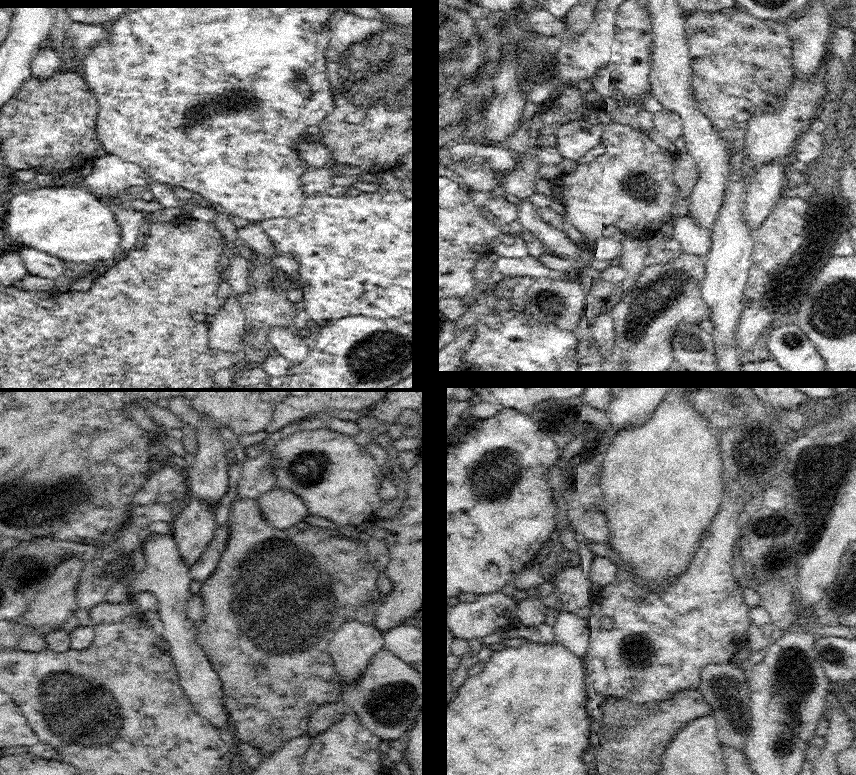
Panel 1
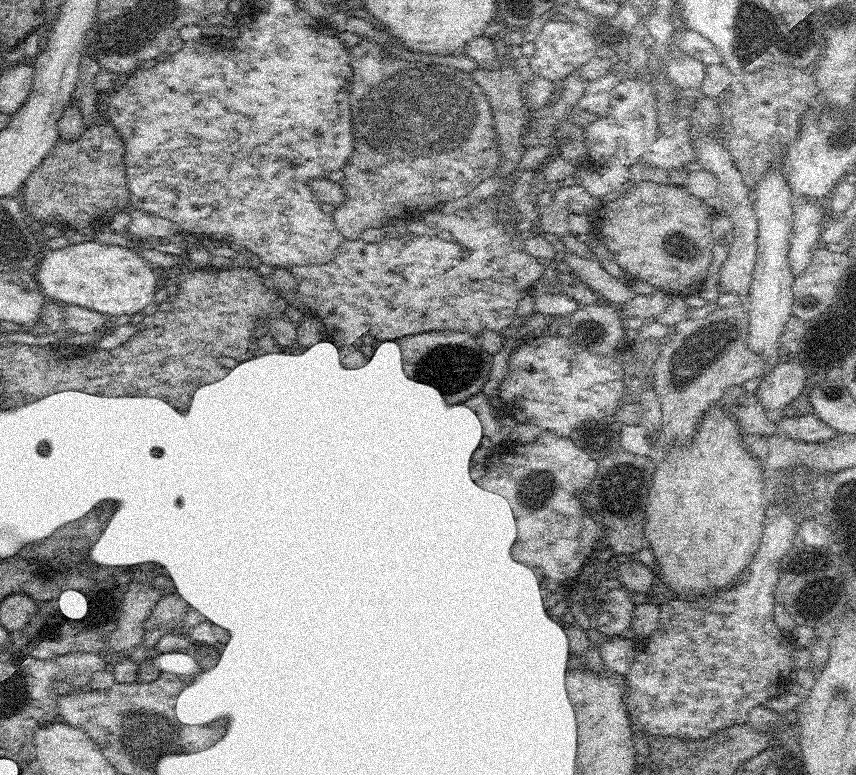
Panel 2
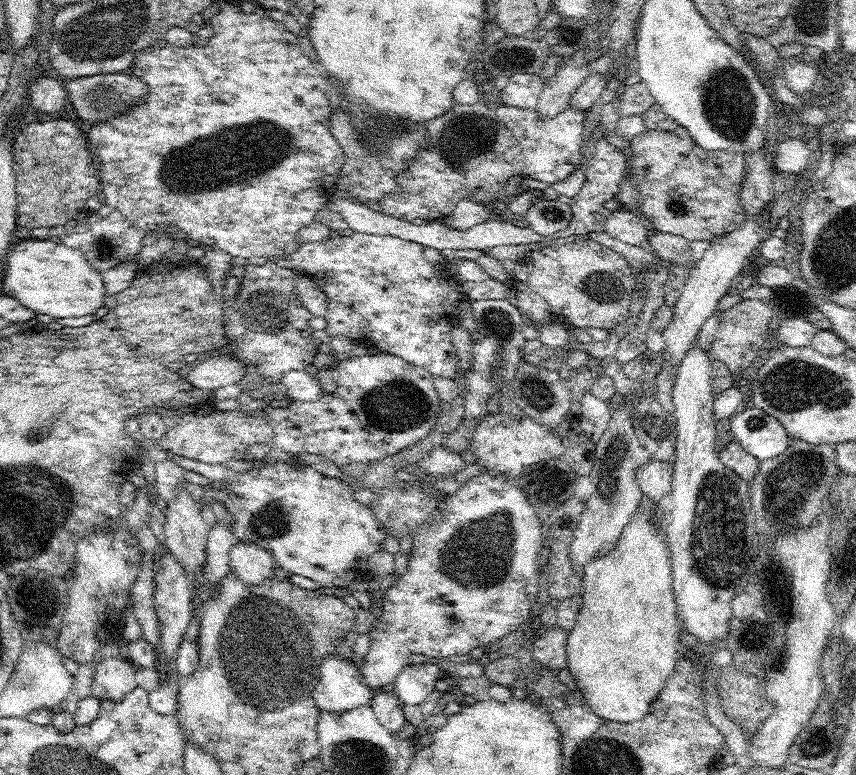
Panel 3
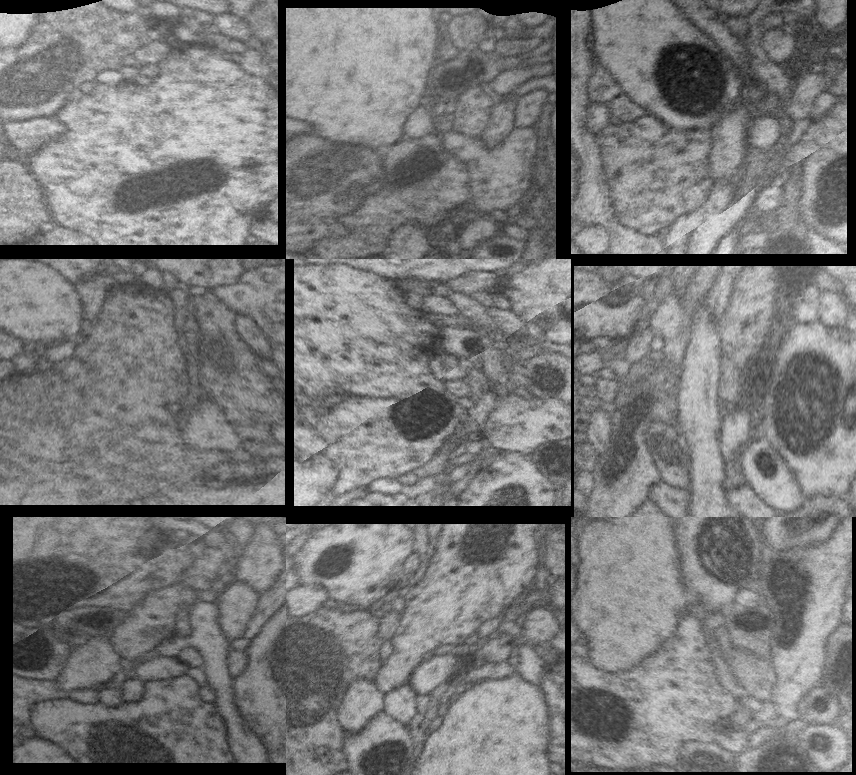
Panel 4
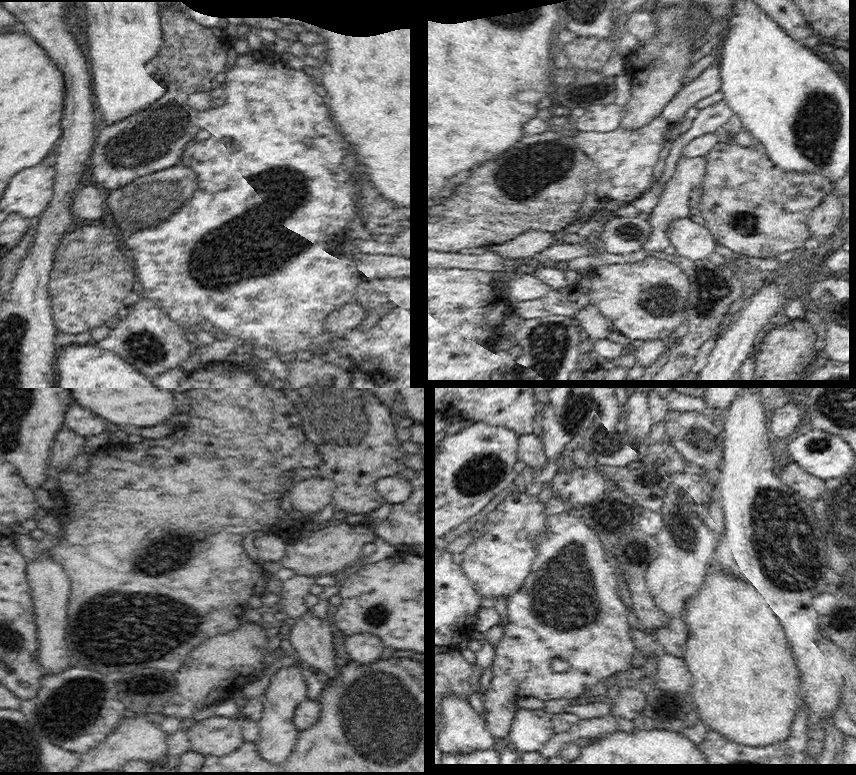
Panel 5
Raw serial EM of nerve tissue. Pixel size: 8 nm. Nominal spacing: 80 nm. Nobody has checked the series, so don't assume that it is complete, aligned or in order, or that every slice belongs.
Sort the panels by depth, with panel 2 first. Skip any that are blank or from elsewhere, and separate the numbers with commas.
2, 1, 4, 3, 5

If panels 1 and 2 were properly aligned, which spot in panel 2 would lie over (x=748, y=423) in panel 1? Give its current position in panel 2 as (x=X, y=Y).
(x=787, y=462)

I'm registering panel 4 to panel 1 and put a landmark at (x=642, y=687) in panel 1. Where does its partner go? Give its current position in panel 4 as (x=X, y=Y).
(x=604, y=747)

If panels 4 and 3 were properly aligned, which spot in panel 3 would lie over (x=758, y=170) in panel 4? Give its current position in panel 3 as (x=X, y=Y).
(x=789, y=198)

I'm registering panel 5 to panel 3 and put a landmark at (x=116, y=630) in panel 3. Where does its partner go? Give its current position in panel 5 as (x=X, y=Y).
(x=224, y=699)

